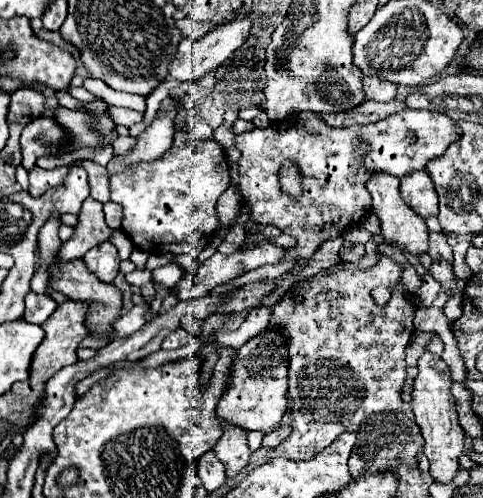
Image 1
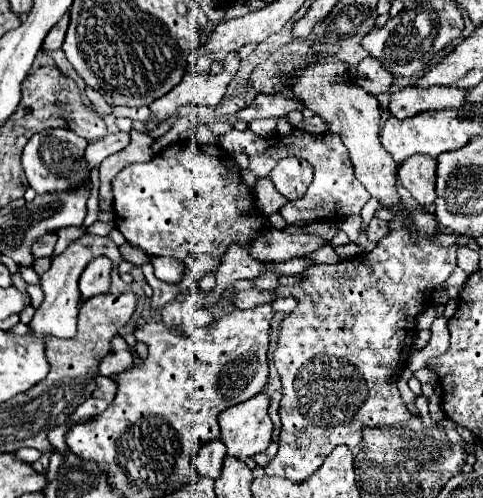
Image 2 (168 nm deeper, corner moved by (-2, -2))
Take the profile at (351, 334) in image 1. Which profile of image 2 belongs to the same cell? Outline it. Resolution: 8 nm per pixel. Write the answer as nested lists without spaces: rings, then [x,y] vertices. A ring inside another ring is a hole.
[[[405,203],[391,211],[395,215],[389,221],[391,233],[383,237],[371,253],[361,253],[335,265],[311,265],[297,275],[299,283],[281,287],[281,295],[295,297],[299,305],[281,321],[277,349],[273,351],[273,363],[283,381],[279,409],[283,427],[279,435],[279,451],[273,461],[263,467],[271,477],[305,481],[337,445],[349,445],[351,449],[357,447],[363,427],[397,427],[411,419],[397,389],[397,379],[411,353],[413,337],[417,333],[417,315],[427,307],[429,291],[443,285],[457,267],[457,245],[441,247],[427,239],[427,235],[437,231],[437,221],[431,213],[413,211]],[[407,215],[411,215],[417,225],[417,245],[411,243],[409,229],[403,227],[403,217]]]

